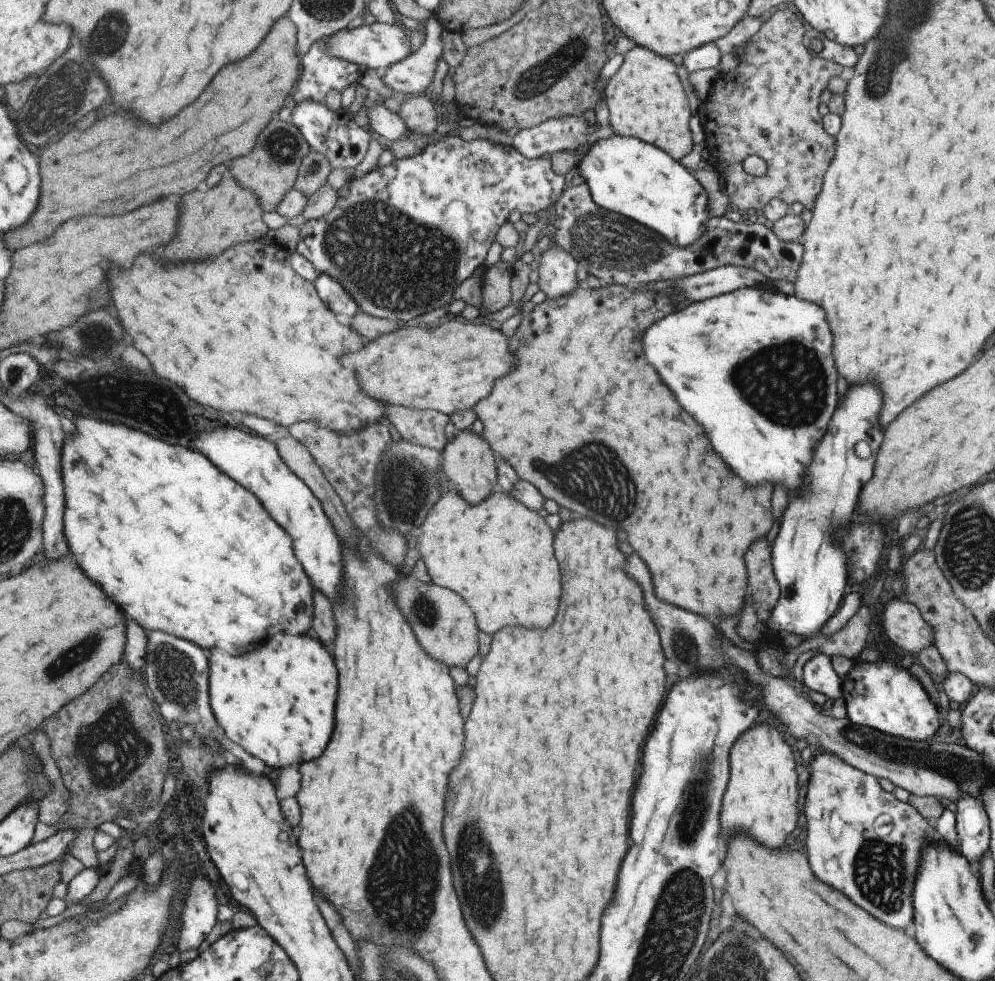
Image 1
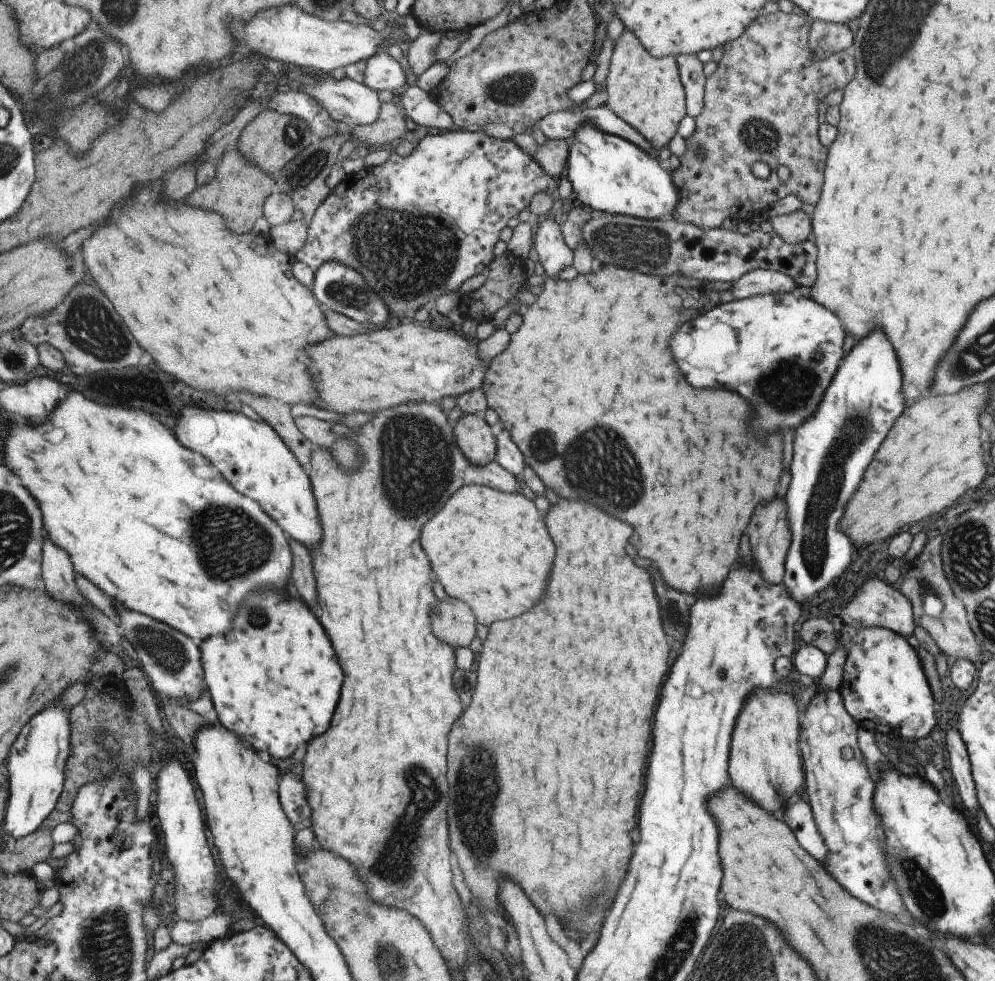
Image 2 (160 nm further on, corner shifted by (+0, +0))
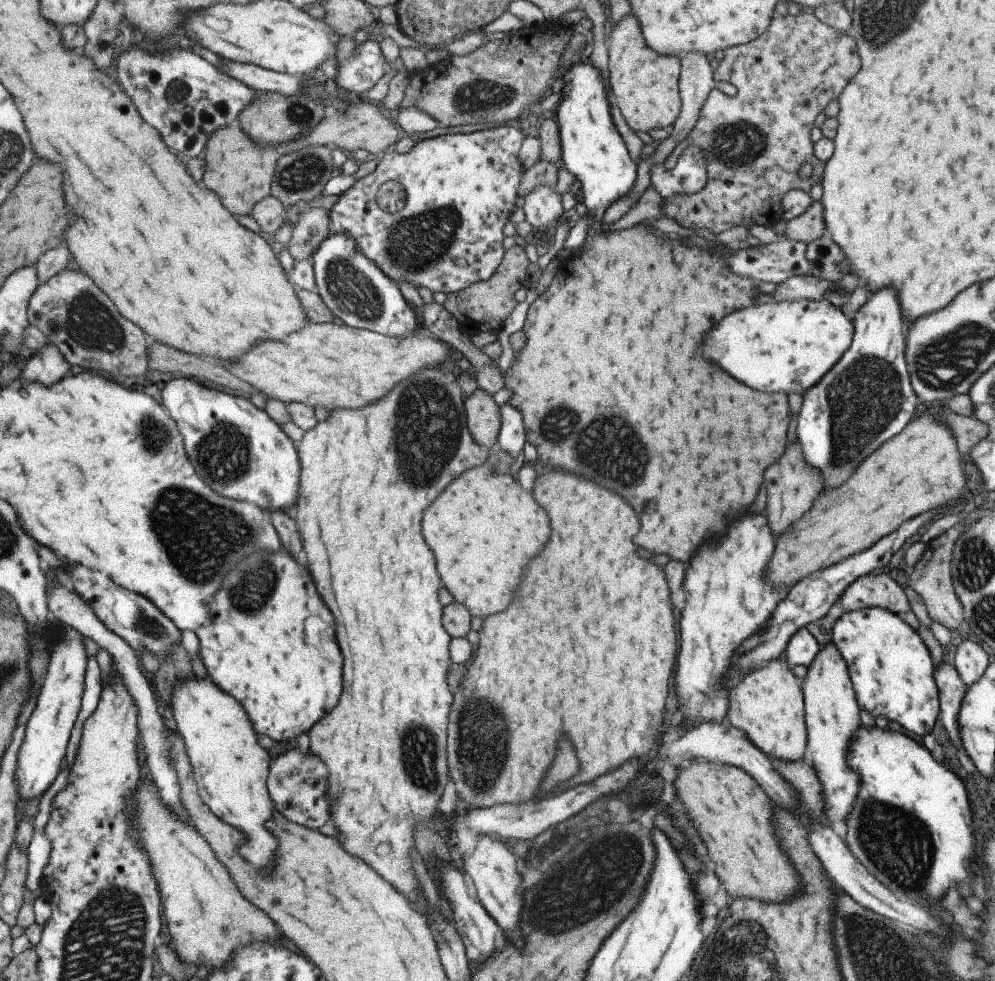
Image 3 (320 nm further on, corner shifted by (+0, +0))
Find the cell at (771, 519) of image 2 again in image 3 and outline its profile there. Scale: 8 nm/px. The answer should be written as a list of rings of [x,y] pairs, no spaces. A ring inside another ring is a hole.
[[[796,439],[787,441],[783,456],[775,460],[767,472],[763,474],[763,484],[767,488],[765,514],[767,514],[767,524],[773,532],[773,536],[781,534],[791,522],[795,522],[805,510],[811,508],[811,502],[817,498],[821,492],[821,474],[813,468],[803,468],[803,453],[800,450],[800,442]]]

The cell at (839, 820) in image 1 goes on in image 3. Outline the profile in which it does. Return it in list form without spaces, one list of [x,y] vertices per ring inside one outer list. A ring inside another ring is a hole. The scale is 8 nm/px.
[[[832,642],[819,647],[803,677],[801,692],[807,728],[805,760],[817,770],[817,778],[823,786],[825,818],[833,822],[835,818],[845,818],[849,814],[851,802],[859,788],[859,778],[845,766],[847,742],[855,732],[855,728],[859,726],[859,712],[846,664]]]

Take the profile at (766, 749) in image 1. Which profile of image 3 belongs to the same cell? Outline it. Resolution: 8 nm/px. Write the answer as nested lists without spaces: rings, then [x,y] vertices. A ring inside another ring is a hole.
[[[782,656],[757,666],[751,674],[743,676],[733,690],[729,690],[727,720],[731,726],[741,728],[747,738],[767,756],[775,756],[779,760],[797,760],[803,756],[805,724],[801,688],[797,686],[797,677]]]

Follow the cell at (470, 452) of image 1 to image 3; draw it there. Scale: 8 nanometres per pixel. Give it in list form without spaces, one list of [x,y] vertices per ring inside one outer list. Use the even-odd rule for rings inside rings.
[[[477,387],[464,396],[464,415],[468,431],[476,444],[485,450],[496,444],[500,414],[491,393]]]

